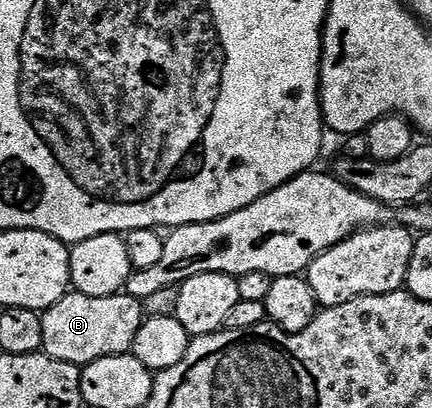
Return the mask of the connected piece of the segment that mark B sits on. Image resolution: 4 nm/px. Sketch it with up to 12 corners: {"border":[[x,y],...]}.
{"border":[[64,295],[41,315],[43,351],[84,365],[127,355],[142,300]]}

